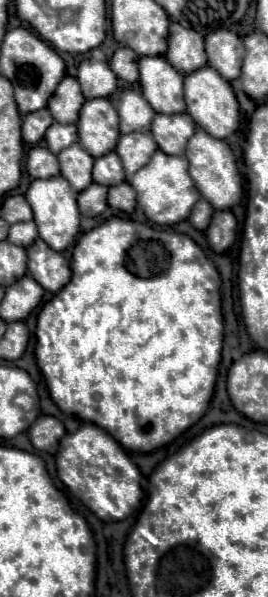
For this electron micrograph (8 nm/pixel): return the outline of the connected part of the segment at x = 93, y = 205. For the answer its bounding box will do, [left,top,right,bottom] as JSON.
[77,183,107,217]

